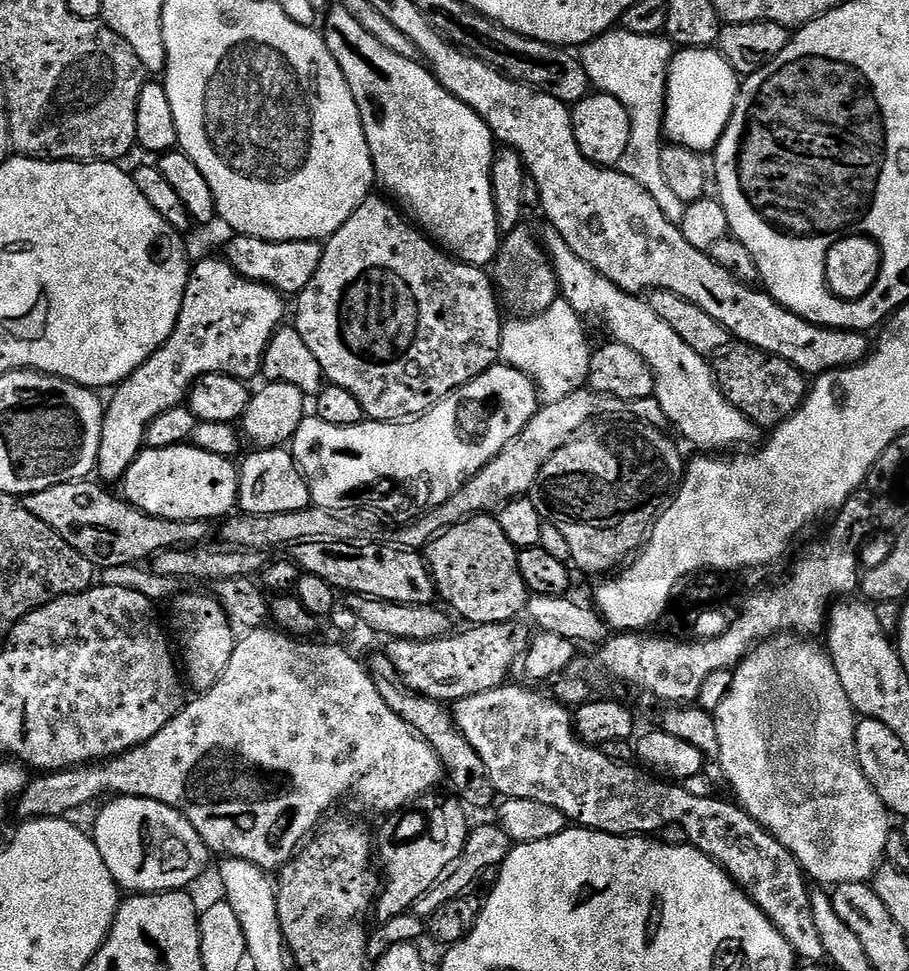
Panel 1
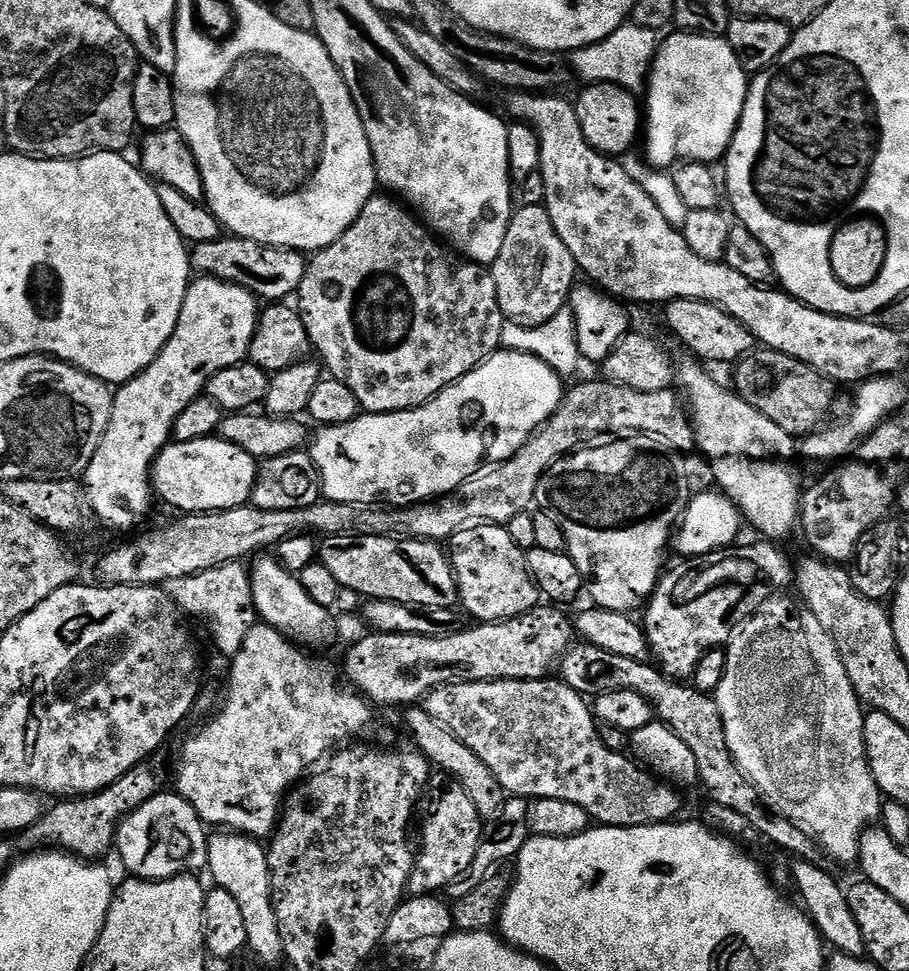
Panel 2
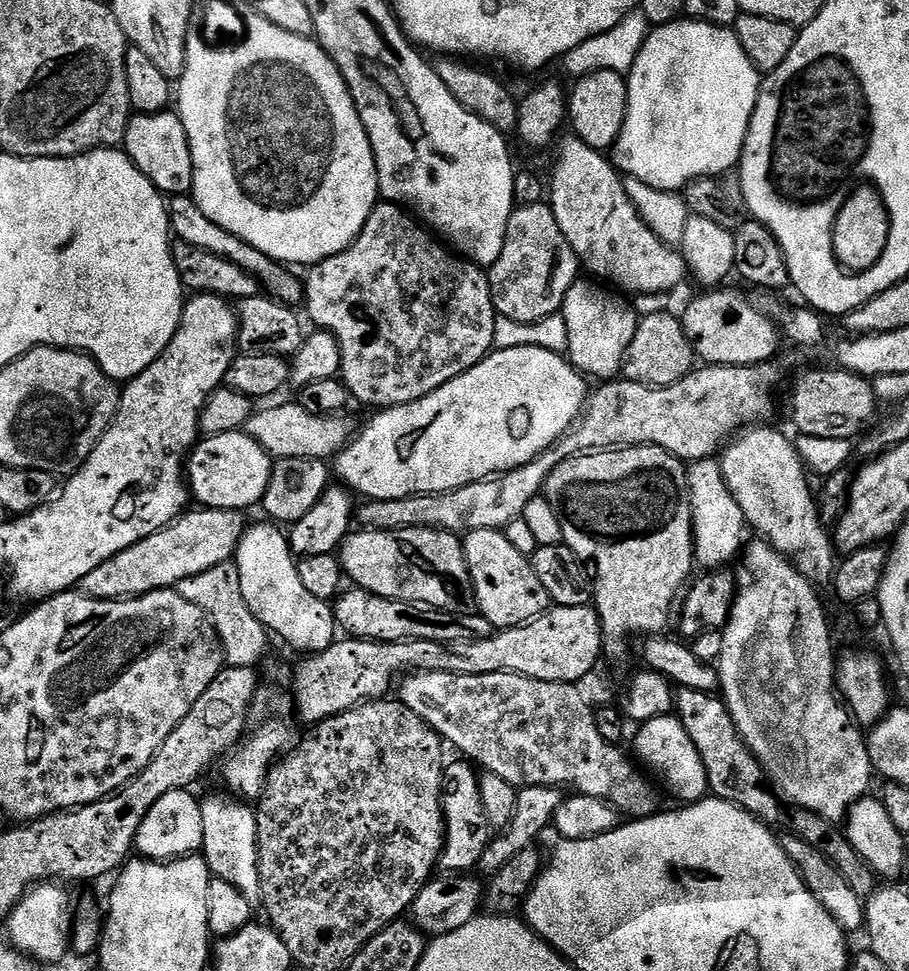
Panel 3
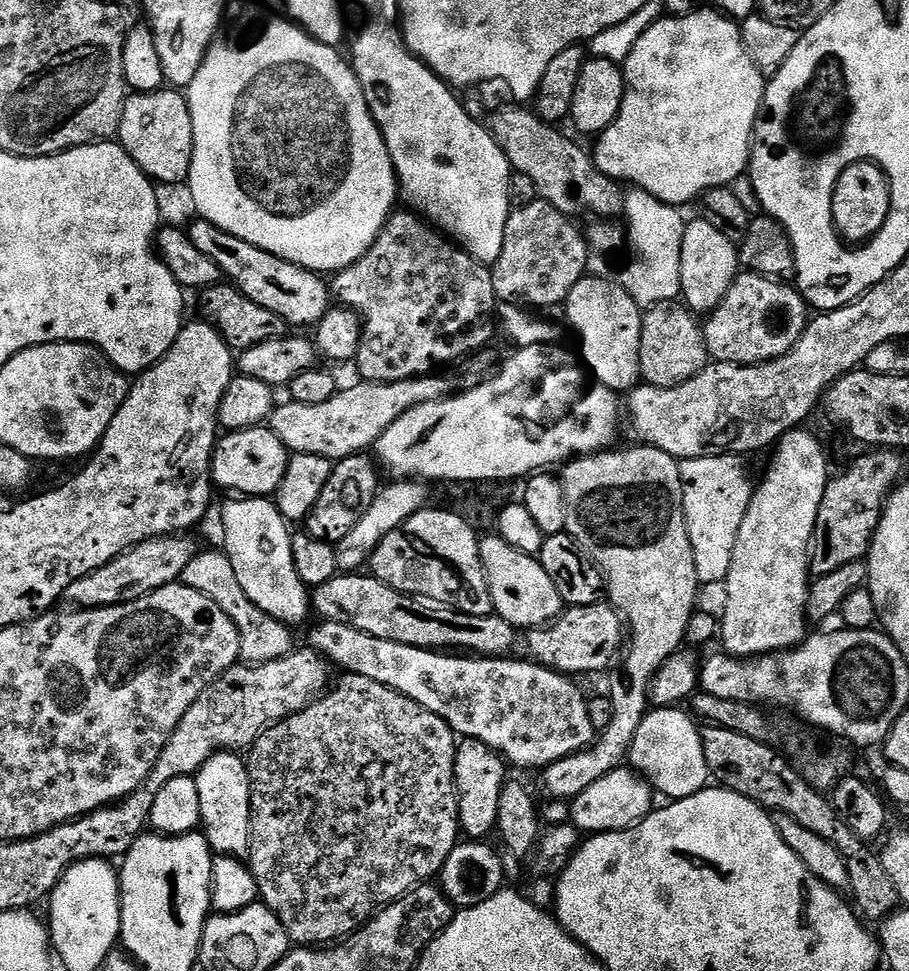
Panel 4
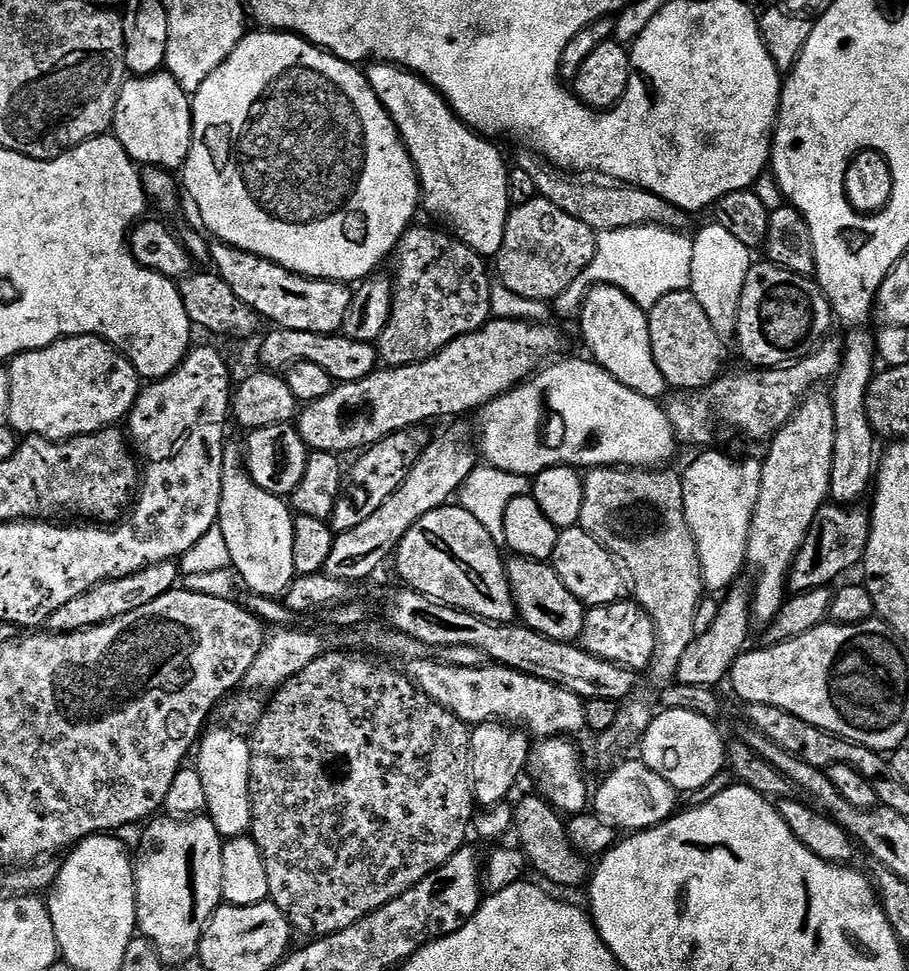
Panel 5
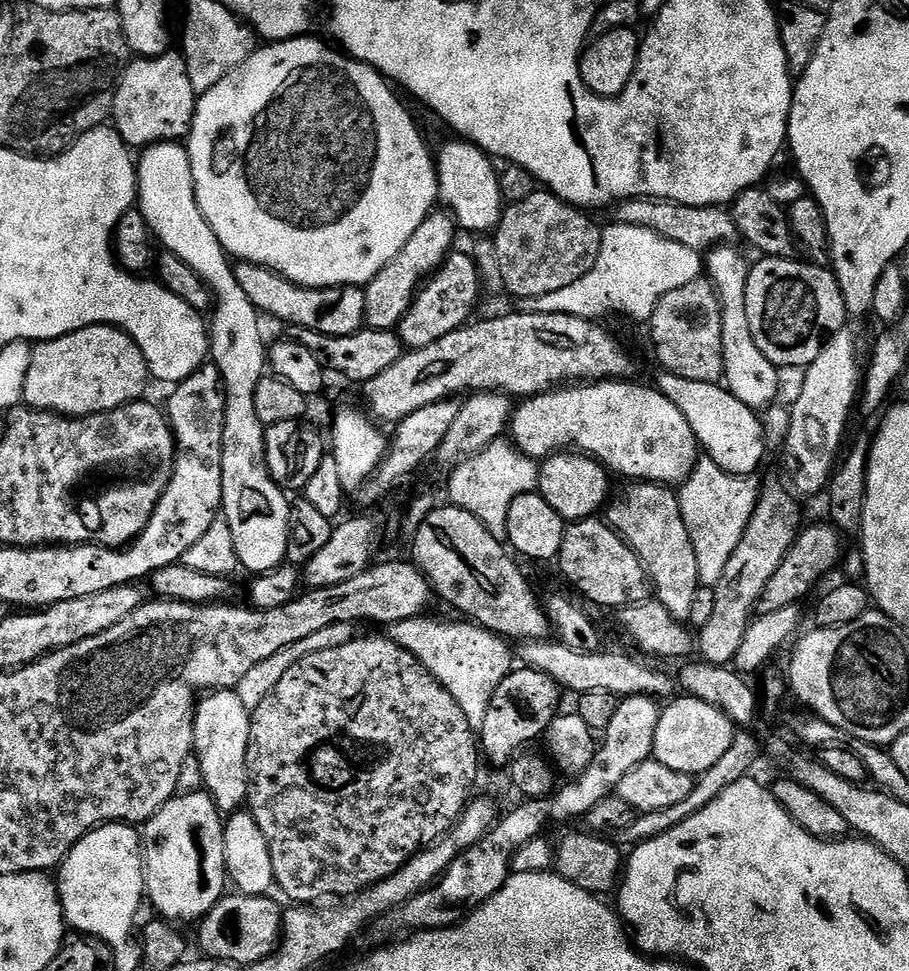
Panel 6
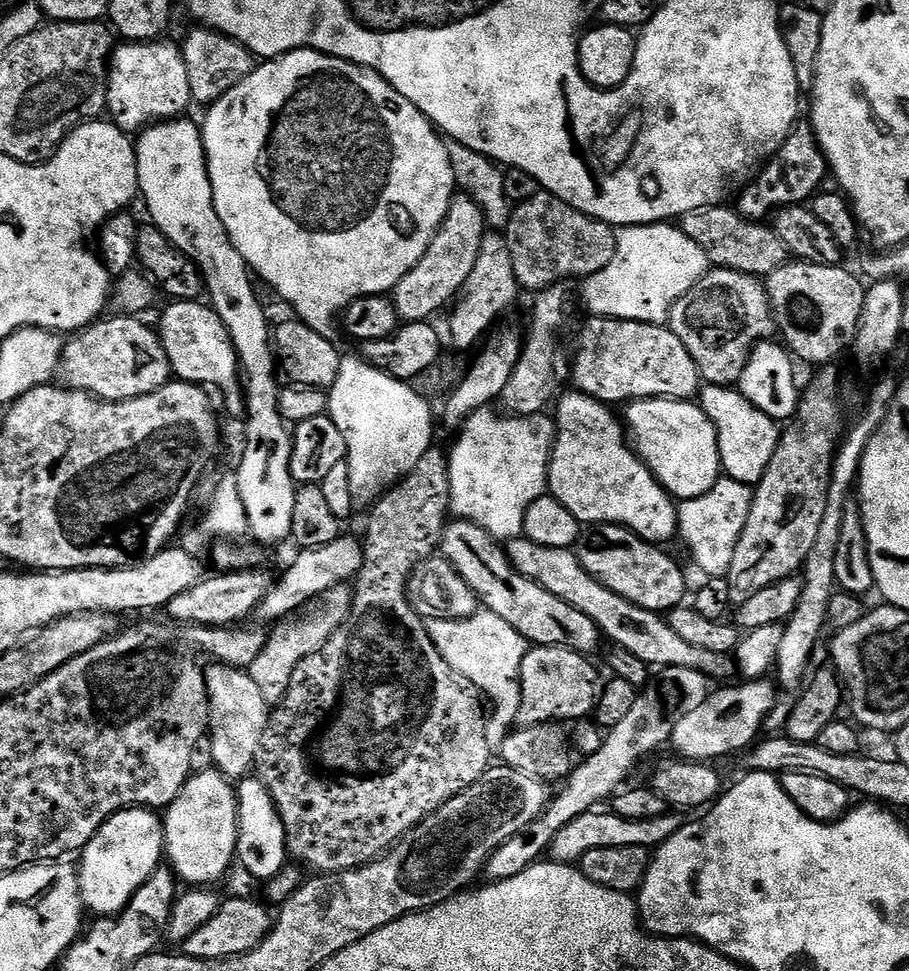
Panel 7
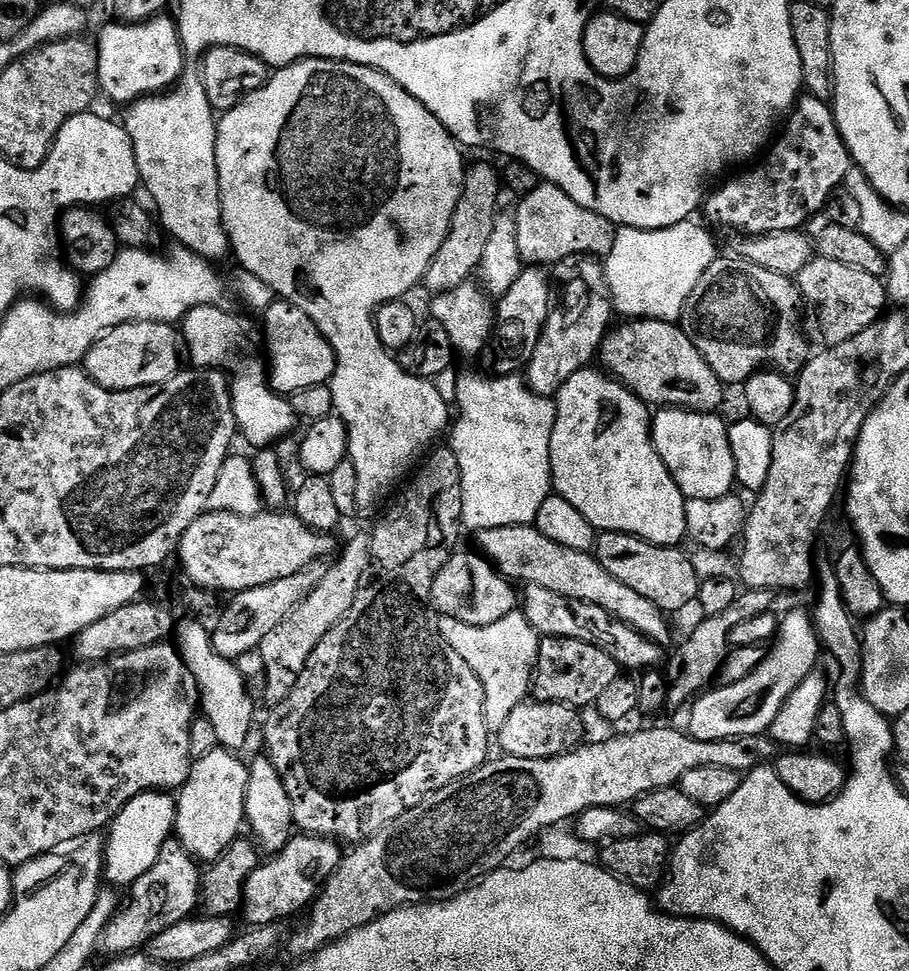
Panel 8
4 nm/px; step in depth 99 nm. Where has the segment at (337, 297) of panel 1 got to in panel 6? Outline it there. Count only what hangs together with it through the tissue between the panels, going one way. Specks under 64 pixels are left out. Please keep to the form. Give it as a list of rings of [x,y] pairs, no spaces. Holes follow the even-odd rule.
[[[453,251],[443,264],[427,277],[426,283],[417,291],[408,307],[408,313],[400,319],[398,335],[405,349],[425,348],[438,338],[446,338],[456,328],[463,328],[473,319],[472,311],[476,308],[476,299],[482,292],[480,269],[467,251]]]

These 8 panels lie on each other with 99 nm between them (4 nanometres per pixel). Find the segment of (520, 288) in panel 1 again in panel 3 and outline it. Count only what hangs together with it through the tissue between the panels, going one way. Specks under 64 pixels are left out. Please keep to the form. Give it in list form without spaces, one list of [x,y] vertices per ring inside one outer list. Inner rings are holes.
[[[544,202],[525,208],[517,207],[512,217],[508,219],[506,242],[502,242],[502,254],[498,254],[498,262],[494,262],[487,269],[496,315],[505,316],[519,324],[542,322],[542,318],[557,315],[563,309],[566,290],[574,286],[581,272],[580,259],[574,254],[570,242],[566,242],[566,234],[562,234],[558,218],[554,218],[551,207]]]

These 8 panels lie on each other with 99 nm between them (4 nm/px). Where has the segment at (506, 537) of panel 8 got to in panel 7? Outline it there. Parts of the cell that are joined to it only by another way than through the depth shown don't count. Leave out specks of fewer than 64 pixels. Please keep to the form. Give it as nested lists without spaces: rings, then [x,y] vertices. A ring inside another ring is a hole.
[[[527,538],[519,540],[507,541],[506,551],[508,560],[512,564],[512,569],[518,574],[522,574],[527,580],[532,580],[538,586],[542,586],[546,590],[550,590],[550,594],[554,594],[558,598],[562,598],[566,602],[570,602],[578,610],[582,610],[582,614],[586,614],[586,618],[590,618],[601,630],[605,637],[608,636],[613,645],[624,648],[630,654],[637,655],[642,662],[649,666],[655,666],[657,669],[669,668],[670,666],[682,666],[690,670],[696,670],[708,677],[709,681],[724,680],[720,682],[728,682],[731,676],[737,675],[735,659],[729,654],[718,654],[710,650],[702,650],[698,646],[690,646],[690,642],[678,638],[678,634],[668,625],[667,619],[661,613],[651,612],[642,606],[638,606],[634,602],[630,602],[626,598],[622,598],[618,594],[614,594],[614,590],[610,590],[606,586],[602,586],[602,582],[598,582],[589,572],[582,567],[580,559],[576,556],[572,548],[547,548],[546,546],[538,546],[538,542]]]

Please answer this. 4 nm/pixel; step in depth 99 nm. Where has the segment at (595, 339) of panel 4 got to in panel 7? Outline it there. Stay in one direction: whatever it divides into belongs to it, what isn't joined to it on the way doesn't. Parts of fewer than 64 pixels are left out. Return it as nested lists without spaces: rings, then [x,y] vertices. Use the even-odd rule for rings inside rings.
[[[708,384],[701,387],[698,403],[716,427],[723,475],[749,486],[757,484],[762,474],[766,474],[770,458],[774,458],[774,450],[780,441],[781,425],[762,414],[762,410],[758,410],[732,386]]]

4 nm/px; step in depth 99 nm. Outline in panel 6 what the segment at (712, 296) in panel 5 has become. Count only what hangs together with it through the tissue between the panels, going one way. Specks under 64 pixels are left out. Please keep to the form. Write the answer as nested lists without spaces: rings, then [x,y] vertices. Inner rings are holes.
[[[717,246],[707,253],[706,276],[716,288],[722,314],[722,346],[724,347],[723,383],[746,406],[757,410],[768,408],[780,392],[781,369],[758,350],[754,334],[750,334],[750,318],[746,318],[746,282],[750,260],[736,246]]]

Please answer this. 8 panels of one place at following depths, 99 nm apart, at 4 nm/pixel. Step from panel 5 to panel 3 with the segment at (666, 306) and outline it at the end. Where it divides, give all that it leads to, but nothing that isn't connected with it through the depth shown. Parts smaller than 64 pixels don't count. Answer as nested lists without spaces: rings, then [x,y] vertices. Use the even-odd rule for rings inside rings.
[[[666,311],[639,317],[636,333],[626,350],[623,379],[649,384],[651,388],[665,388],[693,371],[694,353],[686,338],[686,330],[681,317],[672,315],[671,311]]]

